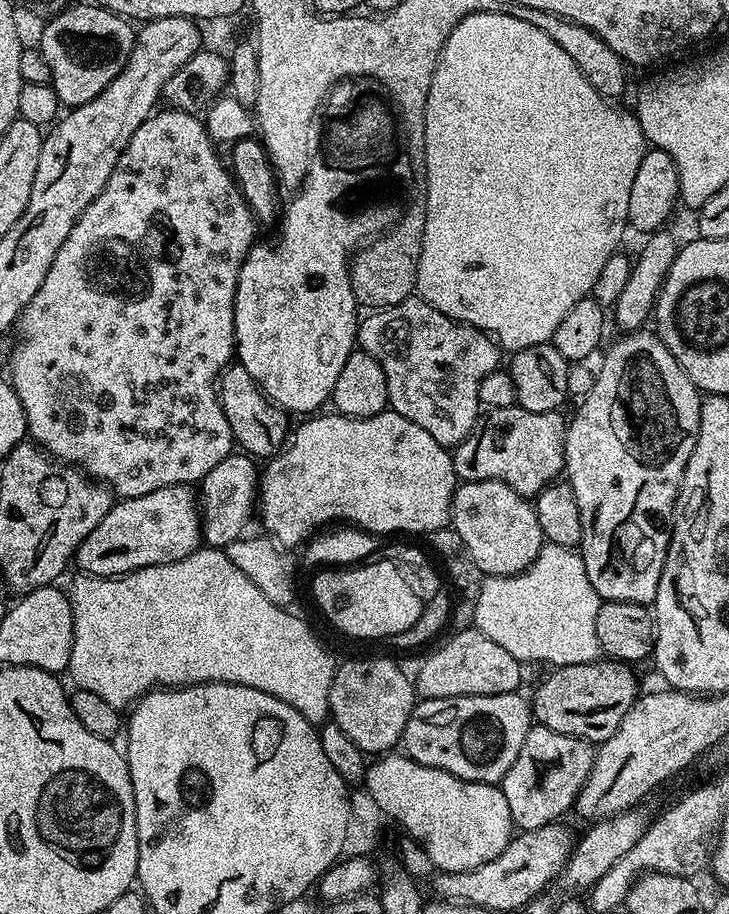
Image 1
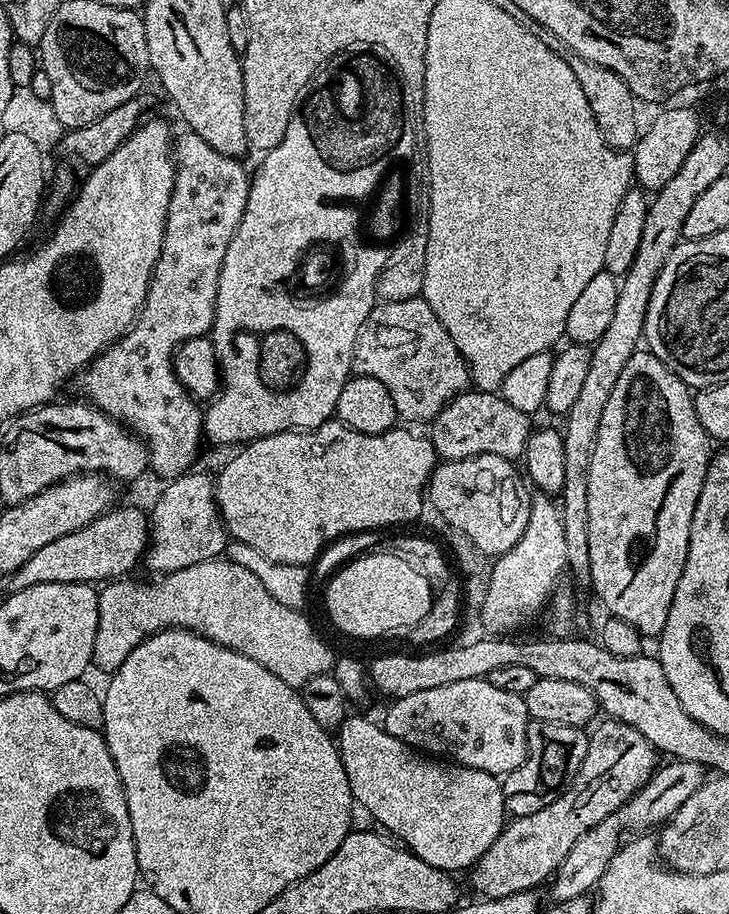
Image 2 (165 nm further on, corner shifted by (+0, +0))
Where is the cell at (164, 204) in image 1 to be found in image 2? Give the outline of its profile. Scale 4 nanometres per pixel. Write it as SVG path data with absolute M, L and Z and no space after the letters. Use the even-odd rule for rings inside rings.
M184 130L181 136L175 137L172 154L176 165L174 190L166 214L162 250L152 271L152 281L140 314L131 328L115 344L108 345L99 356L92 359L92 363L82 373L84 392L88 395L85 397L147 443L151 471L164 476L165 481L175 480L195 465L192 463L200 452L200 440L205 439L204 412L174 374L172 359L182 342L208 336L212 331L222 258L226 258L230 238L234 238L242 222L250 183L249 173L244 173L244 168L240 165L243 163L239 159L218 154L214 146L202 142L202 138L198 138L198 134L190 130Z

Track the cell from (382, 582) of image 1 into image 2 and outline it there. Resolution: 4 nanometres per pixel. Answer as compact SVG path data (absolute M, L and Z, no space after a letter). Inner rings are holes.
M371 550L351 559L332 573L323 585L324 608L332 624L348 636L372 640L387 632L407 630L421 623L431 610L434 590L410 562L392 551Z

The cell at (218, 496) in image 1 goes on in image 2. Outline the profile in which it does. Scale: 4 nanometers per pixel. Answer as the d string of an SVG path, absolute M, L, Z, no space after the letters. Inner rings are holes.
M189 470L175 480L167 481L156 500L152 512L150 508L150 539L146 553L146 565L155 574L182 570L186 566L198 566L198 562L214 560L225 555L225 548L230 543L228 529L220 516L220 508L216 504L216 485L213 477L204 472Z

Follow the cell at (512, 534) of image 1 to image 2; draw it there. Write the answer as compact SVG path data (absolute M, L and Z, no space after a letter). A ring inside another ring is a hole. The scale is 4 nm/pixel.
M482 454L437 463L426 496L431 507L432 504L436 507L441 521L462 530L478 550L495 558L522 538L522 530L526 530L526 522L530 519L533 493L513 461L494 454Z

